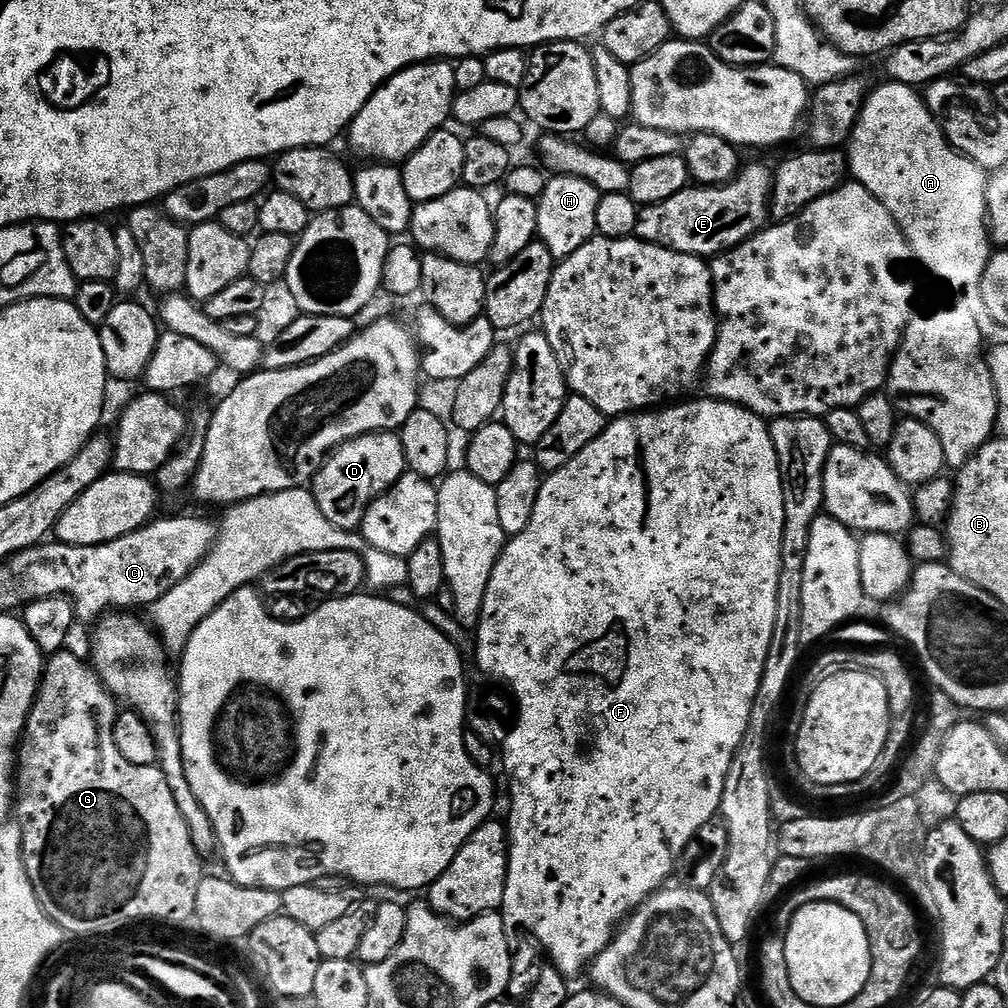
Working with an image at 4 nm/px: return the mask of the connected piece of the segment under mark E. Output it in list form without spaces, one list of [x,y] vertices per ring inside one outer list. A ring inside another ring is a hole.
[[[752,164],[741,167],[736,173],[736,179],[728,184],[711,186],[689,186],[682,189],[674,198],[666,198],[666,202],[645,204],[638,214],[638,226],[635,235],[648,244],[657,244],[663,248],[672,248],[675,252],[715,258],[722,252],[736,248],[751,236],[757,236],[770,220],[770,201],[772,199],[772,183],[774,172],[764,164]]]

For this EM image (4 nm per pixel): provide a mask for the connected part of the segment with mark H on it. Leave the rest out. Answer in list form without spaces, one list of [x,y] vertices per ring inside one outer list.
[[[553,175],[548,181],[546,190],[542,190],[538,206],[538,230],[536,231],[539,243],[550,250],[553,261],[565,260],[574,250],[582,250],[586,242],[597,235],[598,202],[602,193],[594,186],[594,182],[586,182],[586,178],[577,176]]]

